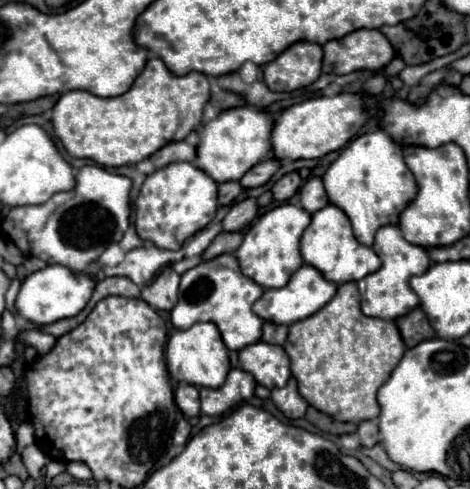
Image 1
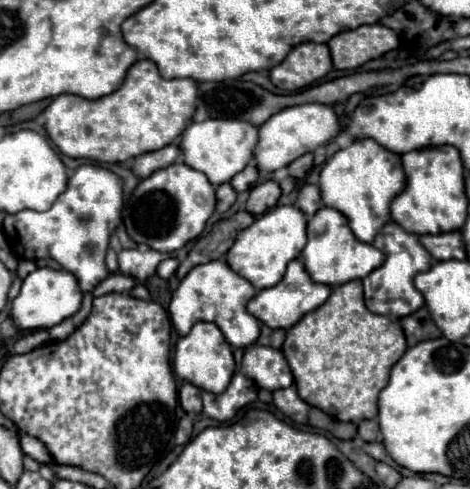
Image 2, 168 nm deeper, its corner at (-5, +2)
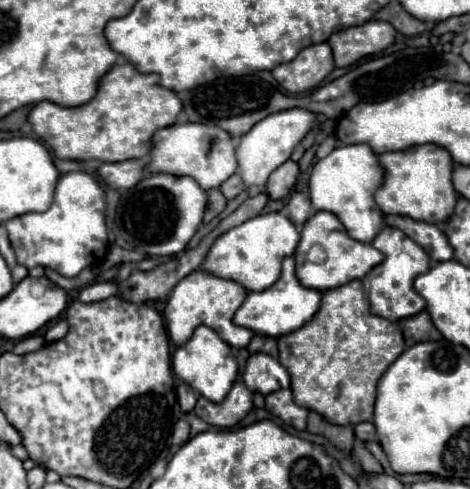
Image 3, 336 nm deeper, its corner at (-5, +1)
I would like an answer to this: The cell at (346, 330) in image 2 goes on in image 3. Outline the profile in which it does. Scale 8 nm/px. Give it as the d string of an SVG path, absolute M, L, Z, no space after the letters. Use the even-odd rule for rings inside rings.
M351 280L345 286L333 288L323 294L321 308L317 314L299 330L279 336L279 360L285 364L291 376L291 390L297 404L315 410L331 424L359 424L373 418L375 388L381 374L395 362L395 358L405 350L403 334L397 324L375 316L369 312L369 302L363 294L361 280Z

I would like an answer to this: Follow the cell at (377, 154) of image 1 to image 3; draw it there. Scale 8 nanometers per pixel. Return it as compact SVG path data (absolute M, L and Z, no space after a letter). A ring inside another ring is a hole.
M351 144L339 146L325 158L317 160L309 176L309 198L313 210L333 212L341 224L345 224L345 232L353 236L353 240L373 242L373 236L383 228L383 212L377 208L373 200L373 192L381 186L383 172L377 164L377 156L367 144Z

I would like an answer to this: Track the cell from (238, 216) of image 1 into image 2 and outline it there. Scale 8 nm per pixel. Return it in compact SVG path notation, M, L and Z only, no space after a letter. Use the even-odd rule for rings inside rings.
M265 181L251 189L249 199L247 199L247 211L253 213L255 217L263 215L267 209L275 207L279 195L281 195L281 189L279 189L277 181Z

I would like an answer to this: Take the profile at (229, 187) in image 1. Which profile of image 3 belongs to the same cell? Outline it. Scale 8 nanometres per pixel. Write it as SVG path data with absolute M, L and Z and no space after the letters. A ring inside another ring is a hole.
M215 188L215 190L209 190L209 192L207 192L207 210L205 210L203 222L207 224L207 222L211 222L217 214L221 214L223 208L225 208L225 204L227 204L227 200L225 200L225 196L223 196L217 188Z

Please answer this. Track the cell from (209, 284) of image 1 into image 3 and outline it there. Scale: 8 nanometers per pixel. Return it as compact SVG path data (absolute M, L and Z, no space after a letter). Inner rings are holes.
M195 270L191 272L189 276L185 276L185 280L181 280L169 300L167 300L167 306L163 310L163 318L165 318L165 324L167 324L167 334L169 338L181 346L185 344L185 340L189 340L189 336L193 334L193 328L205 324L209 328L213 328L221 340L225 340L229 346L233 348L245 348L253 336L251 330L247 328L241 328L241 326L235 326L231 320L233 320L233 314L237 312L237 308L243 304L247 296L247 290L233 282L233 280L223 280L223 278L217 278L205 270Z

